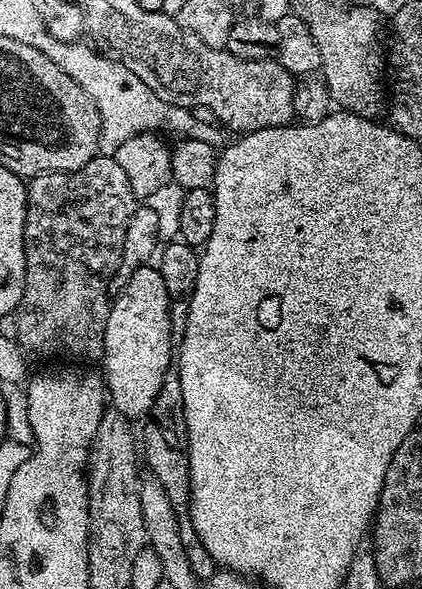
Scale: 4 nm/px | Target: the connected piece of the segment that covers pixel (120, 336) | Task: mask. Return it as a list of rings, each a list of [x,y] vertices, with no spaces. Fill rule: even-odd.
[[[157,266],[138,267],[119,295],[113,296],[108,325],[104,329],[104,349],[100,360],[109,402],[127,417],[145,416],[172,371],[170,342],[170,302],[164,277]],[[102,366],[102,367],[101,367]]]

